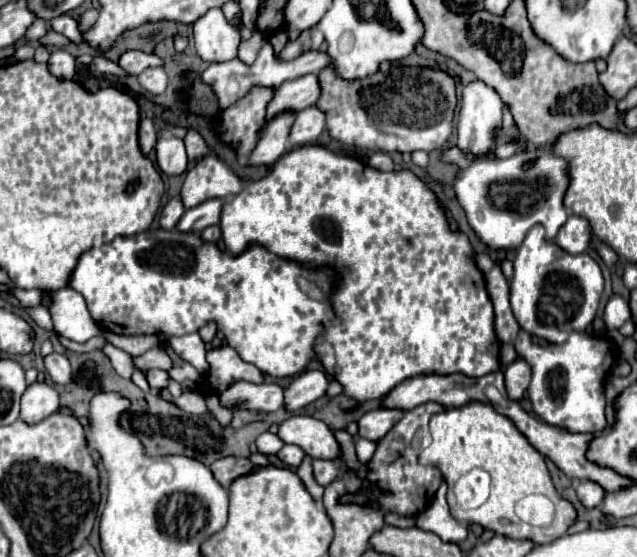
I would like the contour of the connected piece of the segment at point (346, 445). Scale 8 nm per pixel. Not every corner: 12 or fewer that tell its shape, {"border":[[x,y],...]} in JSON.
{"border":[[344,429],[334,436],[347,466],[365,478],[367,466],[357,458],[352,436]]}

